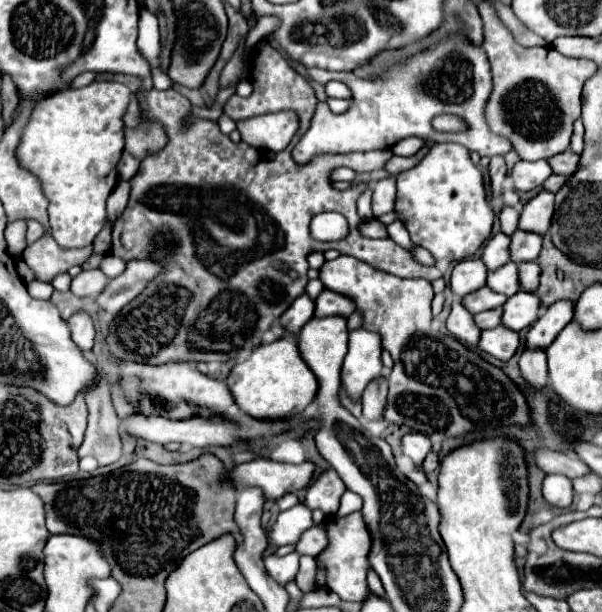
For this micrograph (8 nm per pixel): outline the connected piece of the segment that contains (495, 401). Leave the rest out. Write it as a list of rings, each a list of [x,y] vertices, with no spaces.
[[[340,255],[334,261],[326,261],[320,269],[320,279],[324,287],[356,301],[358,309],[364,315],[364,329],[380,333],[382,347],[388,349],[394,359],[394,367],[388,377],[390,391],[388,391],[388,403],[384,409],[384,421],[406,425],[422,435],[440,433],[444,437],[464,437],[466,433],[474,433],[474,431],[492,433],[494,429],[510,427],[510,425],[516,425],[516,427],[532,425],[532,413],[530,413],[524,393],[516,387],[516,383],[502,369],[490,365],[478,353],[462,345],[460,341],[458,341],[458,351],[428,349],[428,343],[432,341],[428,335],[430,321],[432,321],[430,303],[434,297],[430,281],[422,278],[403,279],[396,275],[388,275],[350,255]]]

